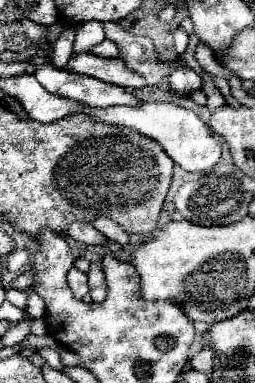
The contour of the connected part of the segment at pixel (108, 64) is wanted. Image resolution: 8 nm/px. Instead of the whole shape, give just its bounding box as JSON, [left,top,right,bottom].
[66,55,146,87]

